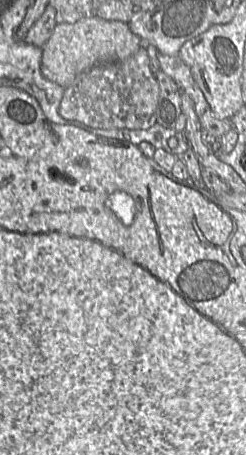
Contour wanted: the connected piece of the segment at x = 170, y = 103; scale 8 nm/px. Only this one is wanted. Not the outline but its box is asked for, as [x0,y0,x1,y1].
[146,43,186,132]

